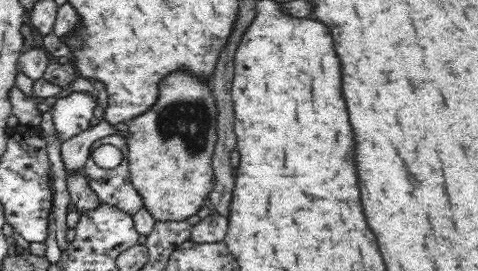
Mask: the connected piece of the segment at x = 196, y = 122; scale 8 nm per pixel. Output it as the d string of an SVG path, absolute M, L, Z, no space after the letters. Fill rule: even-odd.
M179 69L166 74L159 83L159 94L155 105L149 107L143 114L129 119L128 165L131 183L141 195L142 206L153 215L157 221L185 221L197 214L203 202L214 189L213 186L213 154L217 144L217 106L211 96L210 83L207 79L193 76L191 71Z

